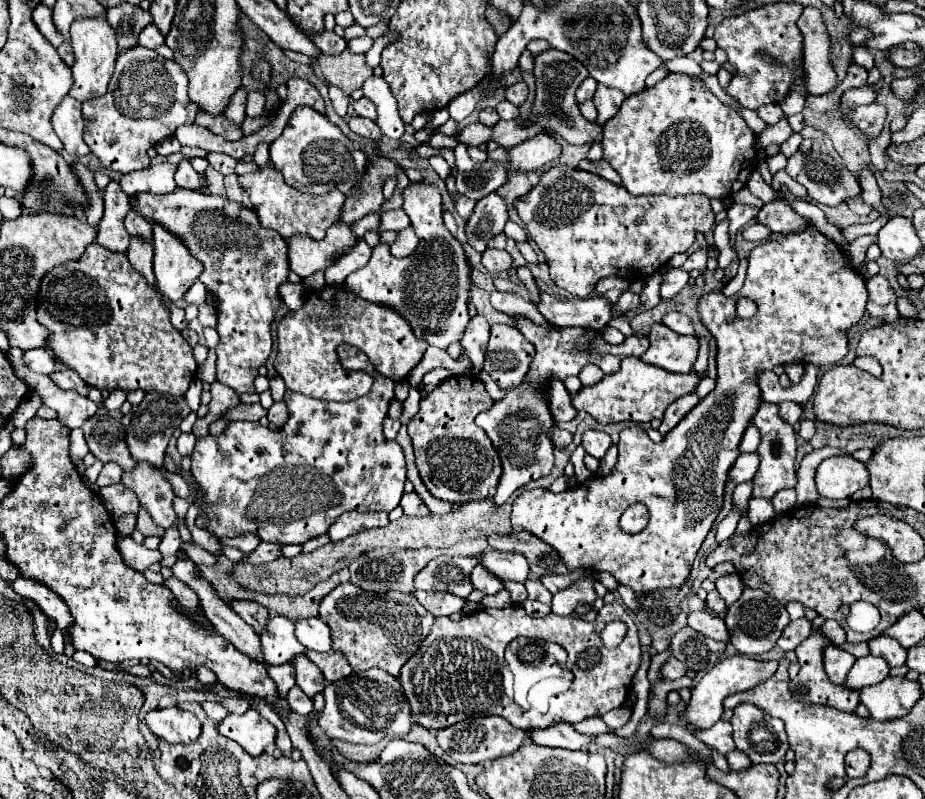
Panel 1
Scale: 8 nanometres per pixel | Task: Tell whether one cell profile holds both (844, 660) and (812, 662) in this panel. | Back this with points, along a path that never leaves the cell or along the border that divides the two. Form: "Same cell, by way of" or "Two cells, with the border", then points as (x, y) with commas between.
Two cells, with the border (835, 646), (826, 647), (823, 650), (823, 666), (826, 670), (827, 678), (830, 679), (830, 681), (834, 685), (846, 687)

